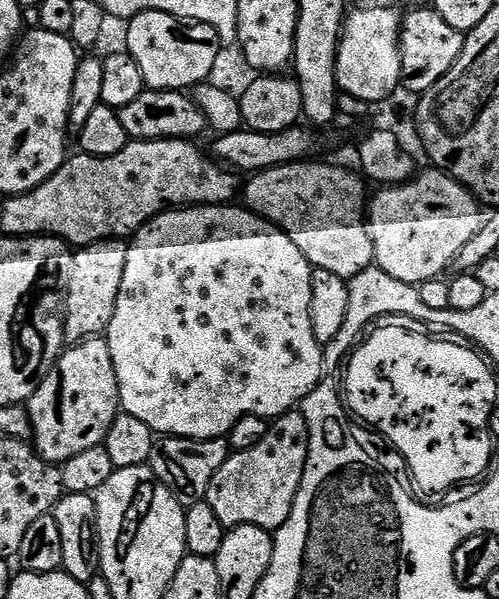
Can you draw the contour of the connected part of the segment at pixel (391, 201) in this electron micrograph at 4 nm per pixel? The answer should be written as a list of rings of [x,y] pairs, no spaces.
[[[433,168],[415,173],[408,182],[387,186],[368,202],[368,229],[377,269],[401,282],[417,284],[445,275],[454,257],[480,232],[483,207],[455,178]]]

